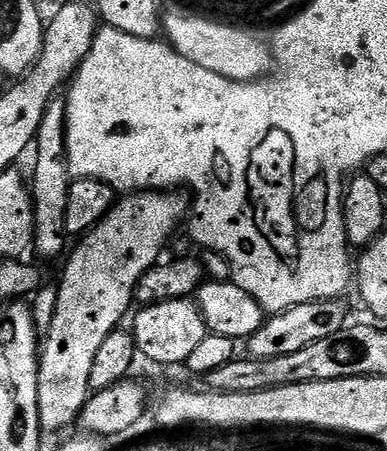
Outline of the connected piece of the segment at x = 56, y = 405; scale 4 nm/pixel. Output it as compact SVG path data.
M137 191L121 196L119 200L113 204L113 207L100 222L87 233L79 238L80 246L76 250L67 254L68 262L64 265L64 274L60 277L57 288L57 309L54 311L53 325L47 331L42 341L40 350L40 366L38 367L38 415L40 416L40 427L45 434L56 433L59 429L64 429L68 424L75 422L79 418L80 413L84 410L84 404L87 403L90 396L90 370L94 363L94 358L98 355L98 350L102 348L102 342L106 340L106 335L110 335L121 324L120 321L128 313L128 308L133 308L134 298L136 295L136 284L138 279L142 279L142 275L153 265L161 260L160 252L168 245L168 240L172 237L172 232L176 228L181 228L182 222L187 218L190 212L190 201L187 196L183 197L180 191Z

